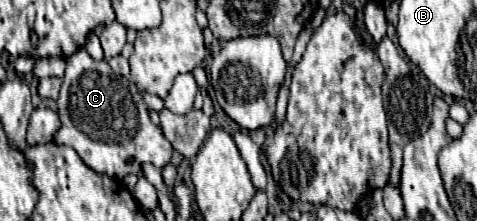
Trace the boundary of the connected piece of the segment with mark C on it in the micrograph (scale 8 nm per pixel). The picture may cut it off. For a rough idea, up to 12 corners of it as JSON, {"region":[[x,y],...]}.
{"region":[[67,59],[53,143],[95,173],[163,169],[173,147],[139,89]]}

